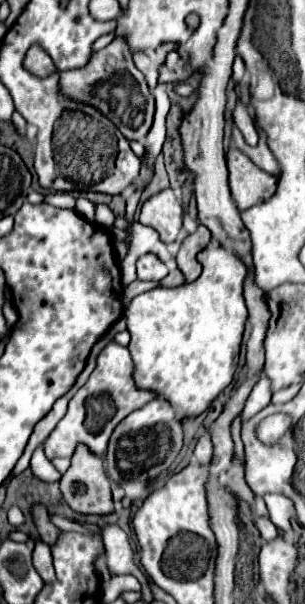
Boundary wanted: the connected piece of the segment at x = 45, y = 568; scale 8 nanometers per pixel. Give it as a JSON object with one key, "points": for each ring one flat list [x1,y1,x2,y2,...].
{"points":[[37,542,33,550,33,566,37,574,43,578,43,582,53,582,55,580,55,570,53,570,53,558,51,550,45,542]]}

